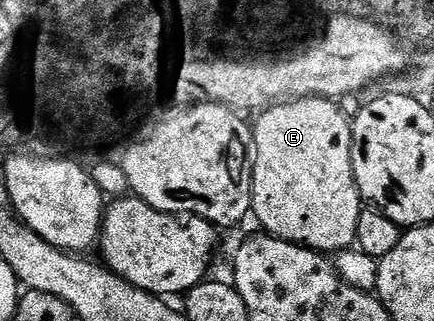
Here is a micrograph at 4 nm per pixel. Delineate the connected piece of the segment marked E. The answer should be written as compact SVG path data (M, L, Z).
M302 95L296 99L286 100L286 105L270 104L268 106L270 109L267 110L268 108L266 108L260 114L262 117L258 119L257 125L252 126L255 160L253 163L253 207L251 213L254 218L257 216L258 223L265 228L262 230L270 237L278 237L280 241L293 241L297 245L303 245L305 248L322 255L336 255L342 249L352 249L356 246L359 215L363 208L363 198L360 191L357 190L357 180L353 174L353 127L350 118L343 115L340 104L336 100L328 101L325 98L328 96L325 95L309 96Z

